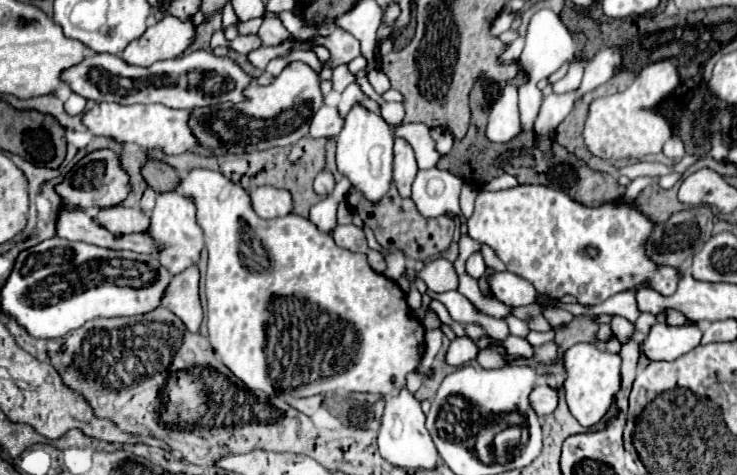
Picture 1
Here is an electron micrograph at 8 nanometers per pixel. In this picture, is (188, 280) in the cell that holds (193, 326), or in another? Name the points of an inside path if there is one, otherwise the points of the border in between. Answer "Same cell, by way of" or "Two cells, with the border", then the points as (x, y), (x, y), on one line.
Same cell, by way of (190, 302)

